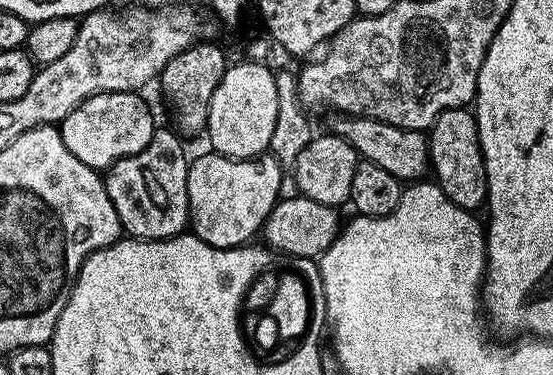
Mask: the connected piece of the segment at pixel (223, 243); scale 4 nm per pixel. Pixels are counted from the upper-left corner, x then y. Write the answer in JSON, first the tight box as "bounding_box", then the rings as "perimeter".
{"bounding_box":[186,154,282,248],"perimeter":[[[263,154],[252,160],[227,160],[225,158],[213,158],[214,160],[198,160],[193,161],[192,166],[188,167],[188,178],[186,179],[186,186],[188,188],[188,206],[190,207],[190,219],[188,221],[189,227],[192,229],[193,235],[199,236],[204,242],[208,242],[208,246],[213,248],[240,248],[243,247],[244,242],[250,242],[254,235],[259,235],[260,226],[265,225],[266,215],[274,209],[276,203],[276,195],[282,188],[282,168],[274,160],[269,160],[269,155]]]}

